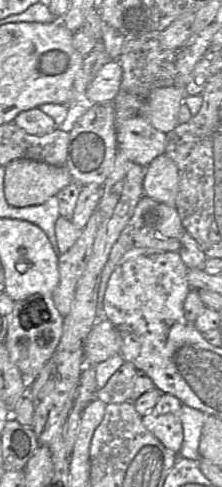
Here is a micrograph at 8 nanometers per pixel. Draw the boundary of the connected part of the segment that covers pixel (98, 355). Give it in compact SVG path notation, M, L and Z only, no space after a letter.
M100 318L93 325L84 344L85 365L95 366L120 353L121 336L106 318Z

